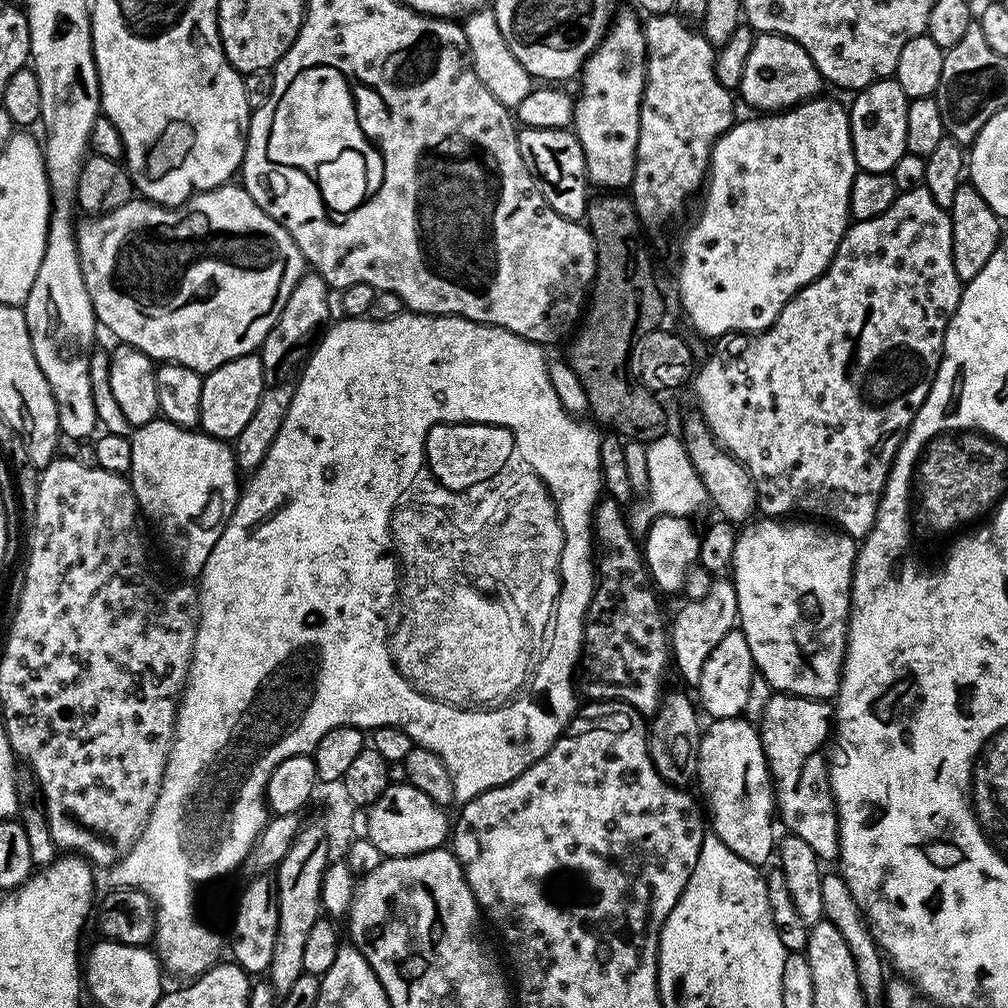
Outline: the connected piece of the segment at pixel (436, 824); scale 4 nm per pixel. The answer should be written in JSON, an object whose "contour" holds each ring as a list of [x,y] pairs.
{"contour":[[[409,783],[389,784],[367,812],[366,837],[381,851],[384,858],[417,856],[435,848],[443,848],[450,836],[450,816],[448,820],[447,814],[444,813],[447,811]]]}

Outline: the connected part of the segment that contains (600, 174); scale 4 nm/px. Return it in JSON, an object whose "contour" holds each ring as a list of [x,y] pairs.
{"contour":[[[632,12],[615,13],[614,19],[609,23],[607,32],[600,40],[600,45],[588,55],[588,61],[584,63],[582,71],[579,73],[580,80],[580,97],[577,95],[574,100],[572,110],[571,127],[576,133],[578,142],[582,146],[582,154],[586,158],[586,170],[588,171],[589,185],[598,187],[600,190],[624,190],[631,185],[634,174],[636,173],[636,147],[638,146],[638,122],[640,121],[640,103],[642,102],[642,94],[646,86],[646,74],[648,73],[648,51],[646,50],[646,38],[644,37],[644,25],[641,17],[636,17]]]}

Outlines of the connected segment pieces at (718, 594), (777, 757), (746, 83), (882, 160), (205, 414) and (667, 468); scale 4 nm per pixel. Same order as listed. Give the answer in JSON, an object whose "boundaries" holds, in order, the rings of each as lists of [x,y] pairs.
{"boundaries":[[[[713,579],[710,594],[697,600],[685,599],[684,605],[676,612],[676,617],[670,620],[670,660],[680,671],[680,676],[692,686],[699,685],[702,678],[702,666],[706,666],[706,658],[714,654],[718,642],[726,638],[738,624],[738,594],[731,579]]],[[[773,691],[758,721],[774,789],[775,815],[791,835],[806,841],[822,862],[835,861],[840,855],[838,814],[828,777],[828,762],[823,755],[816,756],[820,747],[829,743],[833,724],[834,708],[829,701],[778,691]]],[[[771,34],[757,35],[754,46],[750,46],[750,55],[746,57],[746,70],[742,70],[742,82],[738,89],[740,95],[752,108],[760,108],[761,113],[775,114],[781,110],[796,107],[819,97],[822,77],[814,66],[810,54],[798,42],[788,36]]],[[[895,78],[876,80],[859,89],[847,109],[852,153],[861,172],[891,173],[894,162],[908,151],[906,146],[906,110],[910,97]]],[[[256,354],[227,360],[213,372],[207,373],[201,386],[199,431],[205,436],[235,442],[246,422],[250,422],[254,410],[258,410],[258,398],[262,398],[265,387],[264,367]]],[[[665,434],[648,444],[646,454],[646,470],[650,470],[650,480],[645,504],[637,506],[630,512],[630,527],[633,533],[647,533],[657,516],[695,517],[695,512],[706,504],[708,495],[702,486],[702,478],[698,478],[694,462],[690,462],[690,454],[686,454],[686,446],[679,435]]]]}

